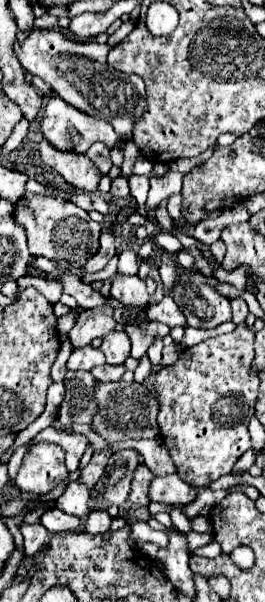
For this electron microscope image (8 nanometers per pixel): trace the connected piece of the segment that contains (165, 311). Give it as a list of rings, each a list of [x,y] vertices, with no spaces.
[[[164,296],[158,304],[149,305],[146,309],[146,316],[156,322],[164,322],[170,328],[174,326],[186,326],[186,318],[172,300],[172,296]]]

